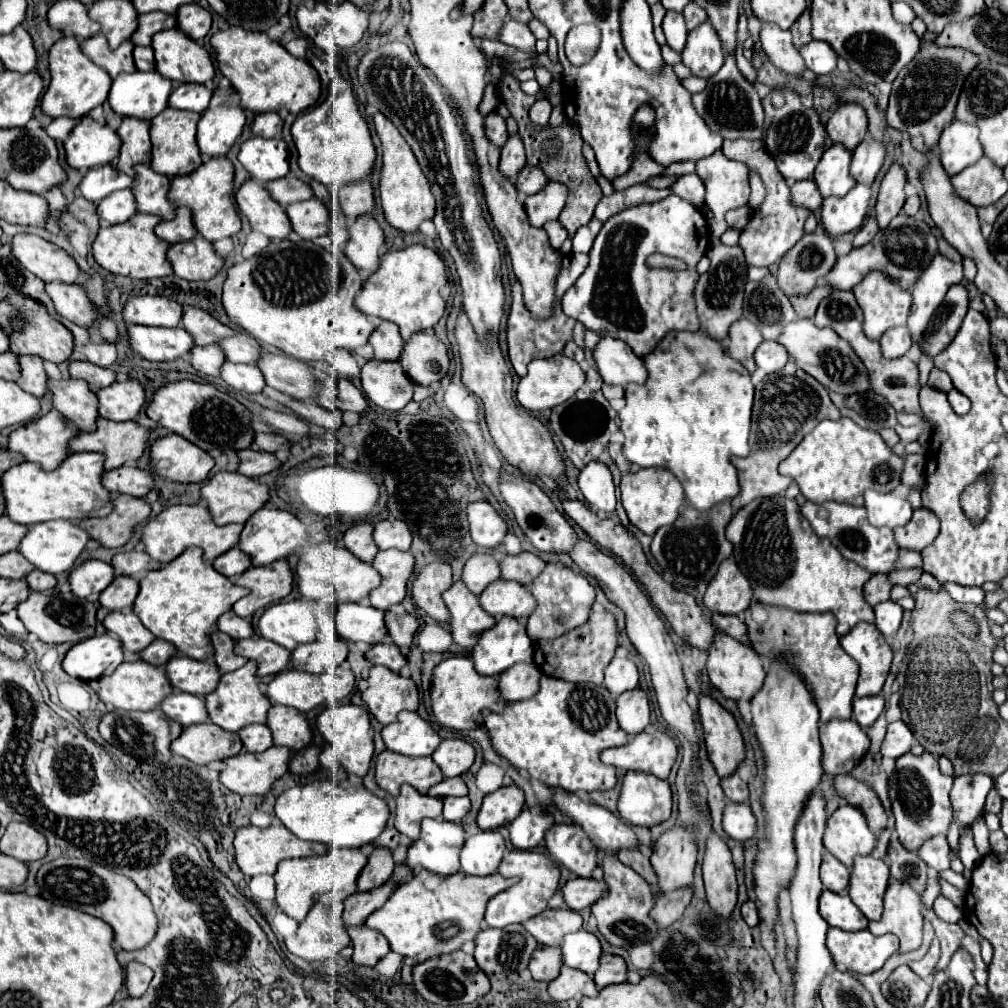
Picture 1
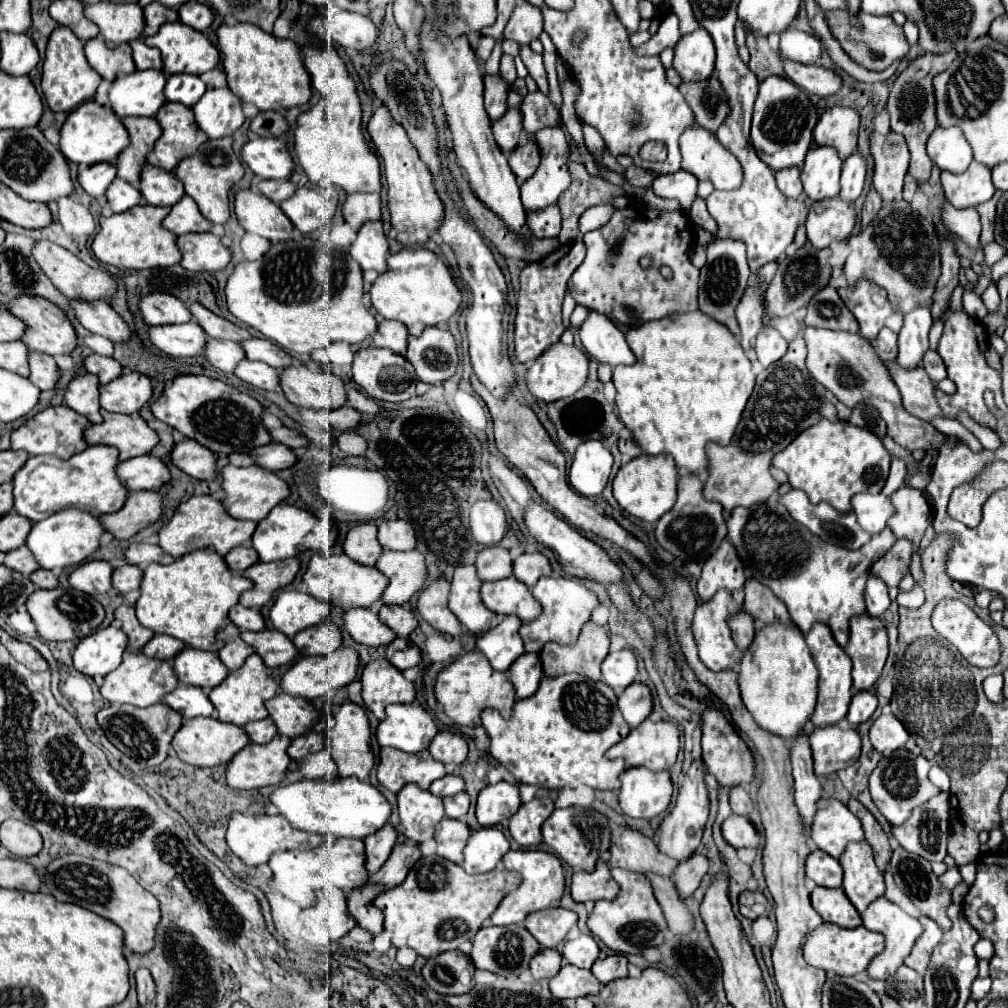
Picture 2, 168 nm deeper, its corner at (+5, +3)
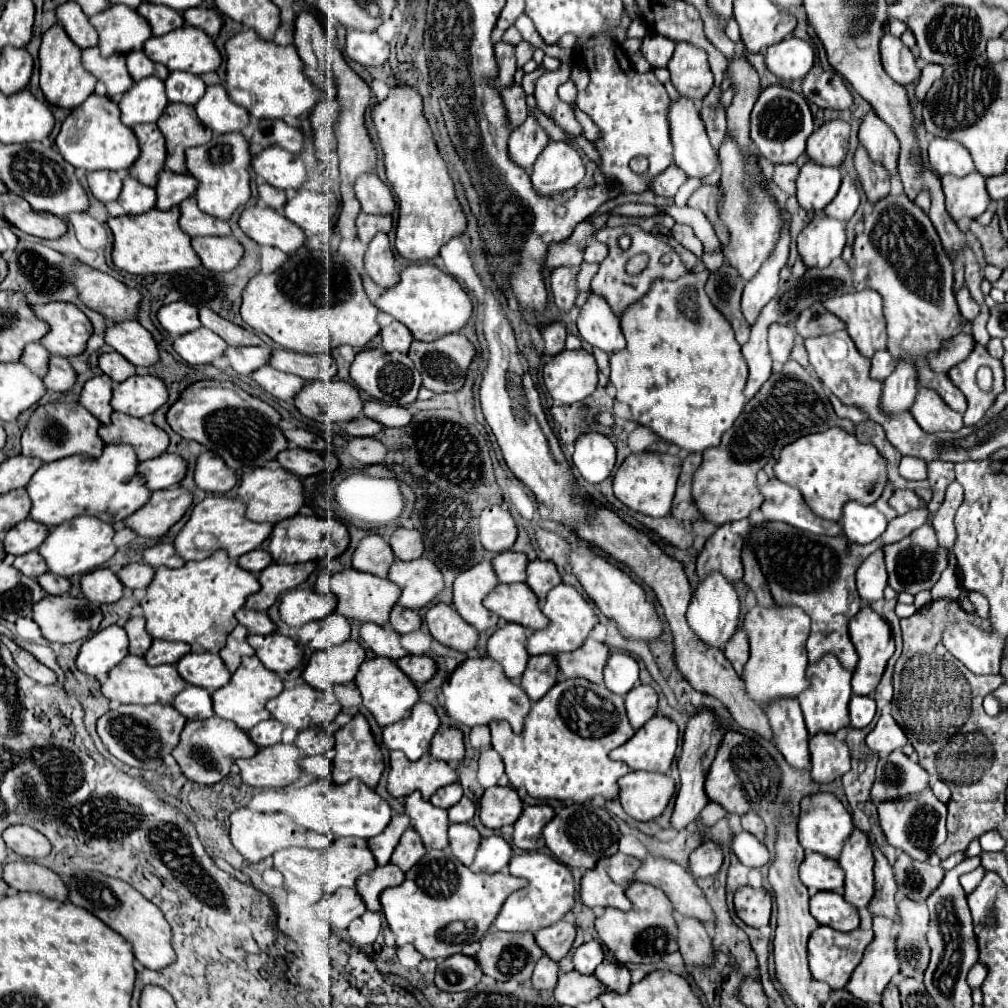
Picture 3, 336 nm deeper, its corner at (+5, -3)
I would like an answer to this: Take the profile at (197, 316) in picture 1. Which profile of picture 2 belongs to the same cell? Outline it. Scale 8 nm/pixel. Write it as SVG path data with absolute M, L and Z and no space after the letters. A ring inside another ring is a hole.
M195 302L189 306L193 318L201 324L201 328L211 336L211 338L221 338L221 340L233 340L233 342L243 342L253 338L249 330L235 326L233 322L213 314L211 310L207 310L203 304Z

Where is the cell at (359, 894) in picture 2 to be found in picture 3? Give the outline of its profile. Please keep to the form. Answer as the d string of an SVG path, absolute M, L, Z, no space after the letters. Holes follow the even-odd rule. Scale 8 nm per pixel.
M387 864L387 866L377 866L373 872L363 874L357 878L357 894L363 898L367 910L371 912L381 912L381 904L379 904L379 896L385 888L391 886L399 886L405 880L405 874L401 870L397 870L397 866Z

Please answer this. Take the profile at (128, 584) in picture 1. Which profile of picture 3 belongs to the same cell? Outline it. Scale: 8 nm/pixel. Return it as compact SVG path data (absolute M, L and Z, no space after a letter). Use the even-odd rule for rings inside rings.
M127 564L123 566L117 576L121 580L121 584L129 590L137 590L137 588L147 588L153 580L155 570L147 564Z

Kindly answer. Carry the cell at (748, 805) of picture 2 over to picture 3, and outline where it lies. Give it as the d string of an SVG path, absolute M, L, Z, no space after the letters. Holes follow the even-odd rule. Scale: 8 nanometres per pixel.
M749 810L747 814L741 816L741 826L743 826L743 830L755 834L757 838L761 838L761 834L765 832L765 824L763 824L763 820L761 820L759 814L753 812L753 810Z

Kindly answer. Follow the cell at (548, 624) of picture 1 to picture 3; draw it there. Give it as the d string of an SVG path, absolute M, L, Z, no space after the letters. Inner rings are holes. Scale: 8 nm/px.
M567 584L555 586L547 594L547 598L541 602L541 610L549 618L549 626L543 628L543 630L533 632L527 638L527 652L531 656L535 656L535 654L551 654L551 652L571 652L571 650L575 650L575 648L579 648L583 644L583 640L587 638L591 628L597 624L595 610L589 606L587 600L581 598L581 594L573 586L567 586Z

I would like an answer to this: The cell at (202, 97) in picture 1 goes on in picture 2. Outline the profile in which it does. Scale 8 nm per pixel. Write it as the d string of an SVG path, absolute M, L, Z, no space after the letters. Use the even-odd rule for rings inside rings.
M173 74L167 80L165 96L169 102L181 102L185 106L193 106L203 94L207 86L195 74Z

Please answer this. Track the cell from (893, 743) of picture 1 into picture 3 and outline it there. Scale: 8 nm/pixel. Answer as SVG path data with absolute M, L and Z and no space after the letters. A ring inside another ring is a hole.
M883 714L883 716L877 720L875 728L873 728L873 730L869 732L869 736L867 736L867 746L869 746L873 752L881 754L881 756L891 754L893 750L903 748L905 744L907 744L905 732L899 728L899 724L897 724L897 722L893 720L893 716L889 716L889 714Z

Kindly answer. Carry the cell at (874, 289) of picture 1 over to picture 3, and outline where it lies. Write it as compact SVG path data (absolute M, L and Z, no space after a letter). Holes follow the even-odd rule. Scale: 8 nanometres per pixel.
M875 290L849 292L825 300L823 304L847 324L849 336L865 358L887 348L883 300Z

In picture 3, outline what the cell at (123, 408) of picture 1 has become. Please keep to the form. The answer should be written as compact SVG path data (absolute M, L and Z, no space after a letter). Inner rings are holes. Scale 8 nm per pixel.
M131 376L113 388L111 408L135 418L151 416L167 402L167 388L157 376Z

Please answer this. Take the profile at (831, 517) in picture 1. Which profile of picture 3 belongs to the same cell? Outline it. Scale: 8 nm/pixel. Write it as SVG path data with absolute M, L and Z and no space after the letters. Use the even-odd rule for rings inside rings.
M769 480L769 484L761 486L761 494L765 502L761 504L761 512L771 522L785 522L799 530L821 534L821 536L843 536L841 524L819 518L805 504L801 492L789 484L779 480Z

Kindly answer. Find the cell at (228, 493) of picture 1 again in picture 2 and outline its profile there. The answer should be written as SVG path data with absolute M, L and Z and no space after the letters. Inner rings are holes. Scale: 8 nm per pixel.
M225 466L223 472L223 490L225 490L225 508L227 512L233 516L233 518L239 518L239 520L263 520L271 508L275 508L277 504L281 504L289 494L289 484L285 480L281 480L275 472L271 470L265 470L261 466L249 466L249 468L237 468L237 466Z

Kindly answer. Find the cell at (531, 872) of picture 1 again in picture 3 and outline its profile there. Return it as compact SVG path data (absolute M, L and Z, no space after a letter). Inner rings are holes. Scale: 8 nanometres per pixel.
M523 852L511 858L509 862L509 872L511 876L523 876L529 880L529 886L525 890L513 892L499 916L495 918L497 930L505 932L537 932L539 928L545 928L557 920L561 920L563 914L567 914L573 906L573 896L575 896L575 886L573 886L573 876L567 866L557 862L555 858L539 852Z

